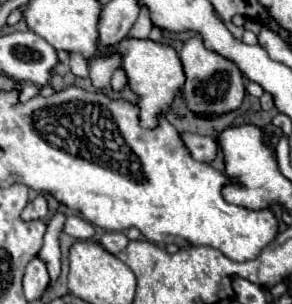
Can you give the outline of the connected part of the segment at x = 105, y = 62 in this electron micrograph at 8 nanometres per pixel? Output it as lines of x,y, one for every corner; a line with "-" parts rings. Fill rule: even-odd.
112,52
110,56
102,56
102,58
94,58
88,64
88,76
92,80
92,86
96,90
104,90
110,86
110,76
112,72
118,68
120,64
120,54

